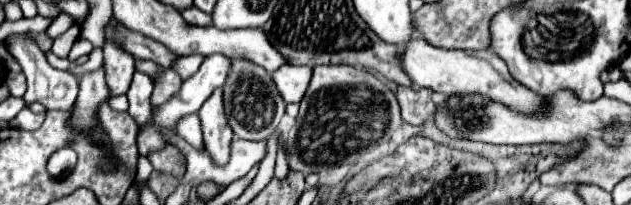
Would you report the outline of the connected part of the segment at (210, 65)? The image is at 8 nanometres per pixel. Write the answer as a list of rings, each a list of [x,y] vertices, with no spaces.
[[[225,54],[207,56],[201,68],[189,80],[183,82],[179,94],[175,94],[169,102],[153,108],[155,124],[173,130],[179,118],[197,112],[201,104],[211,96],[211,92],[225,84],[229,66],[231,66],[231,58]]]

